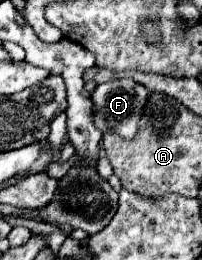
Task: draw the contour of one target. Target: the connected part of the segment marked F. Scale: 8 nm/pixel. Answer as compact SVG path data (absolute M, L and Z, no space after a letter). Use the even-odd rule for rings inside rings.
M116 77L110 79L106 83L100 83L94 87L94 91L90 93L90 99L94 103L94 125L102 131L102 133L116 133L122 139L134 139L138 133L138 123L142 119L144 107L148 103L150 97L150 89L136 83L130 77Z

